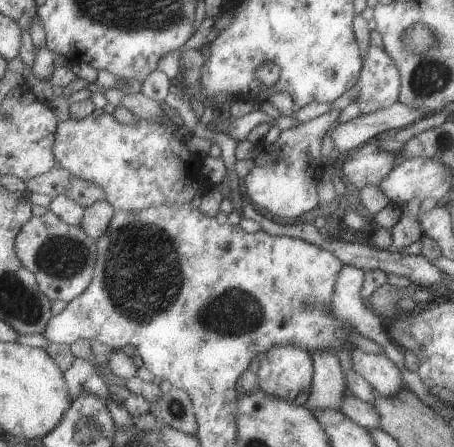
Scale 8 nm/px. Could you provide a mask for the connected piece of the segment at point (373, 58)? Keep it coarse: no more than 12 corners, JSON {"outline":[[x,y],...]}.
{"outline":[[361,52],[355,86],[363,114],[398,100],[400,78],[389,55]]}

